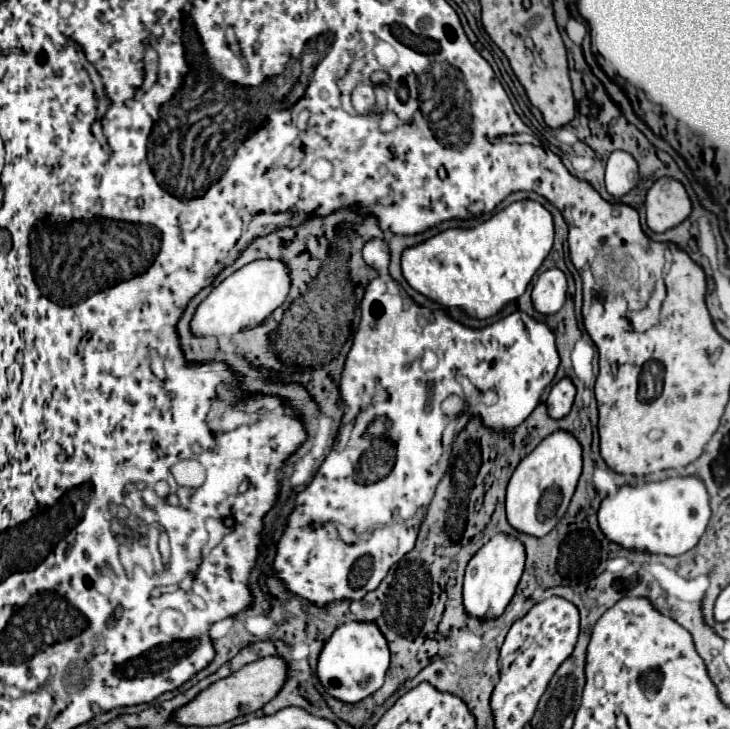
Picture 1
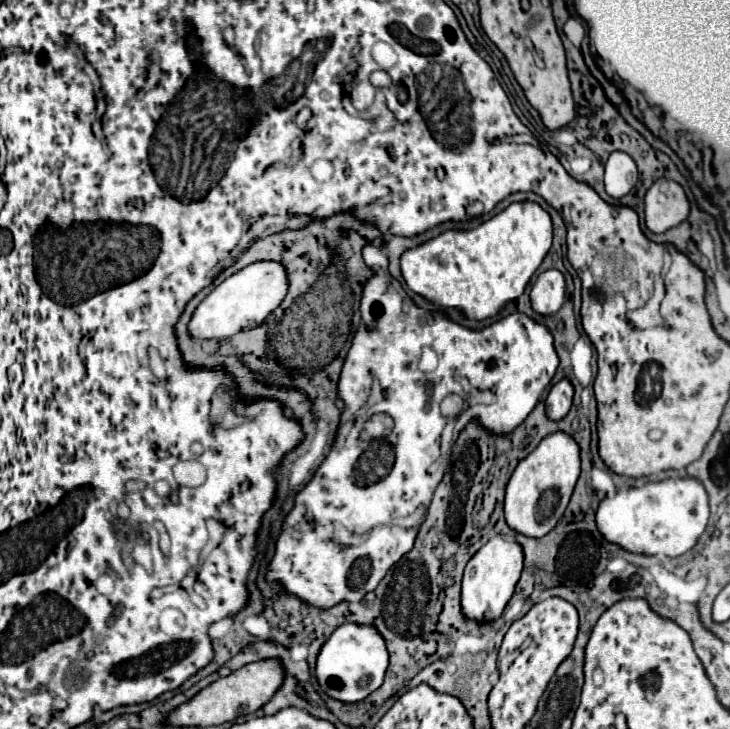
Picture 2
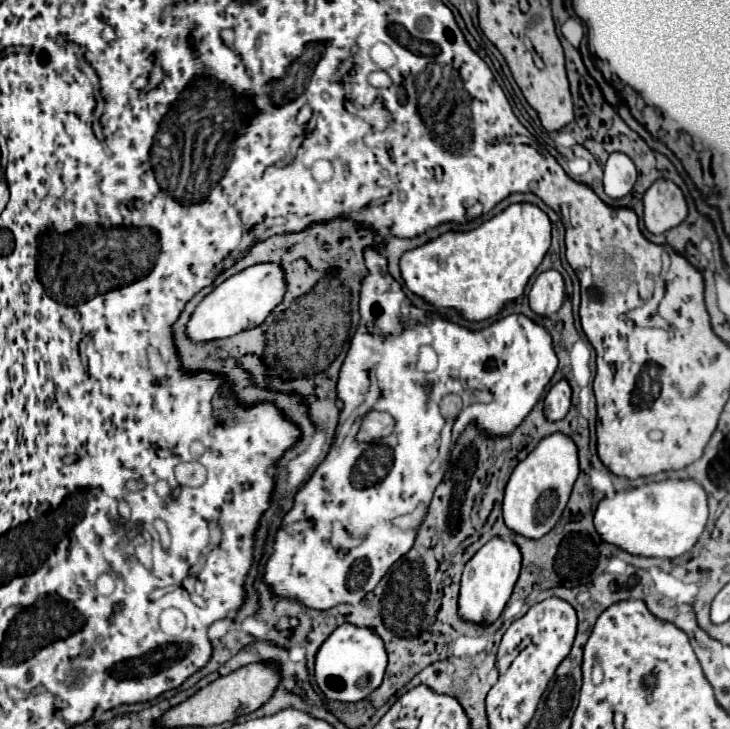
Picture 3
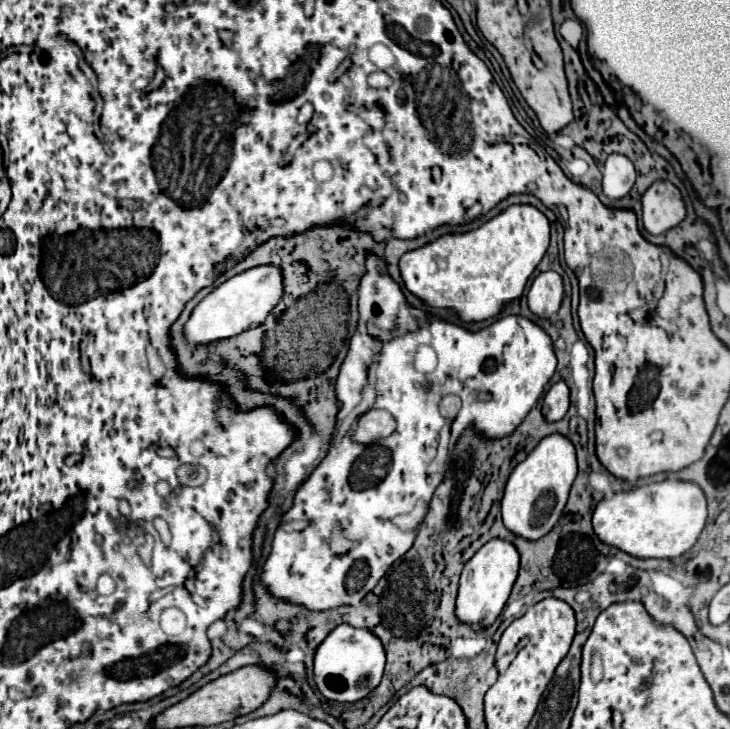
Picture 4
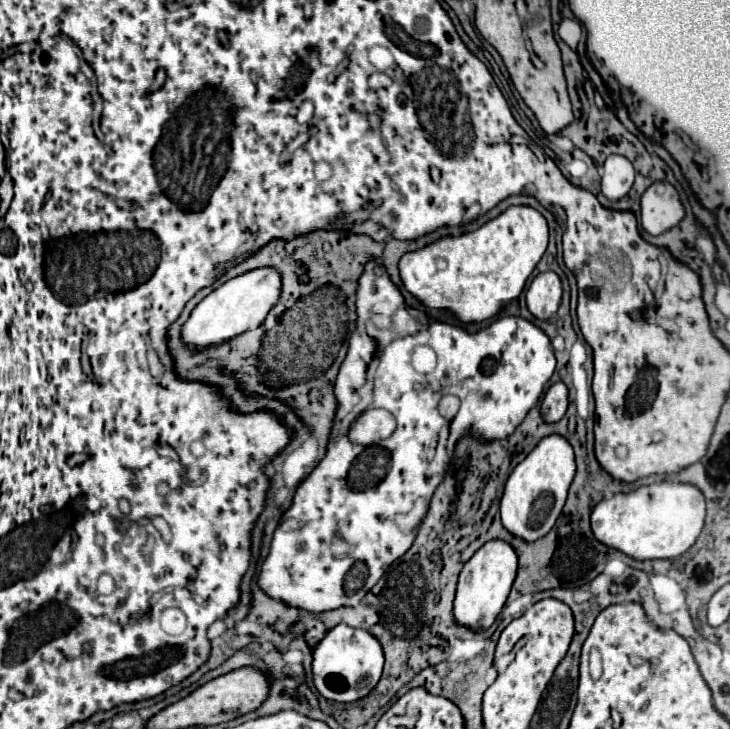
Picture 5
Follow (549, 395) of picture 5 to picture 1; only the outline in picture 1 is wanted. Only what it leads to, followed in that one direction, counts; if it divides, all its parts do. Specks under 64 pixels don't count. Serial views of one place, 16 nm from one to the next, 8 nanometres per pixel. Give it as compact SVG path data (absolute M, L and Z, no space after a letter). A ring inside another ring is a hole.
M562 378L558 384L554 384L554 388L548 396L548 402L546 402L548 414L556 420L564 418L570 412L572 404L574 404L574 398L576 398L574 382L570 378Z

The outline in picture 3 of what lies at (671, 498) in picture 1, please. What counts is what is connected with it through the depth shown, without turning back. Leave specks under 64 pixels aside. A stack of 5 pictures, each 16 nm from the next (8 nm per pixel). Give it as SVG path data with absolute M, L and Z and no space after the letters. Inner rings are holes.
M662 480L620 490L612 498L604 498L594 512L594 524L602 540L640 556L676 558L688 552L698 542L706 522L708 496L696 480Z

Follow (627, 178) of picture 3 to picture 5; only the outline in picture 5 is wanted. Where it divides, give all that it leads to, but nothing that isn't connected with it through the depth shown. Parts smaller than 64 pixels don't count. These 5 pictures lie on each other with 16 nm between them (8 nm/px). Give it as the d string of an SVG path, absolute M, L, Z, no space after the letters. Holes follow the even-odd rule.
M610 154L602 170L602 194L610 200L620 200L630 192L634 178L636 172L632 162L626 156Z

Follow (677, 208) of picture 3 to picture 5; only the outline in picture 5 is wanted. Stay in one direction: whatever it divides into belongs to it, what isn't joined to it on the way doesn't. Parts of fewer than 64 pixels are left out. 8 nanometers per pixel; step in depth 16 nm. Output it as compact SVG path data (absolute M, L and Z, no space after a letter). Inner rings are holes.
M654 182L642 194L642 226L650 234L662 234L684 218L684 206L678 190L670 182Z

